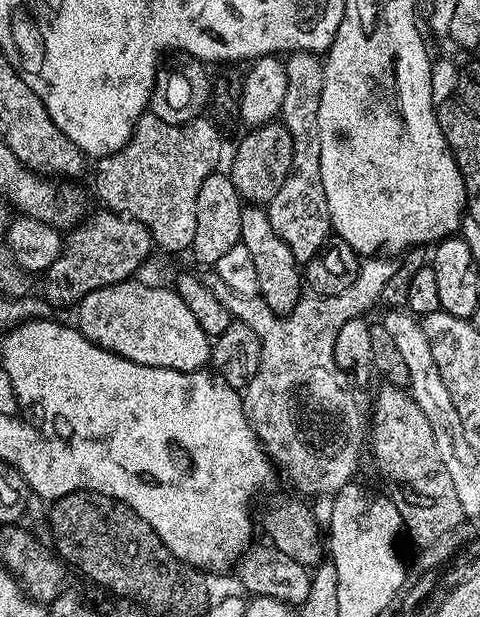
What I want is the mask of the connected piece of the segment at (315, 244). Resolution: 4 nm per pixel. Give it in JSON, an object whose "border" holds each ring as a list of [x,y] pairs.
{"border":[[[296,51],[284,61],[286,99],[282,99],[279,120],[284,122],[294,147],[294,159],[282,191],[274,195],[266,208],[270,227],[278,231],[282,243],[290,247],[297,263],[307,263],[329,244],[333,236],[330,210],[322,187],[321,144],[318,131],[318,107],[322,96],[324,66],[317,54]]]}

